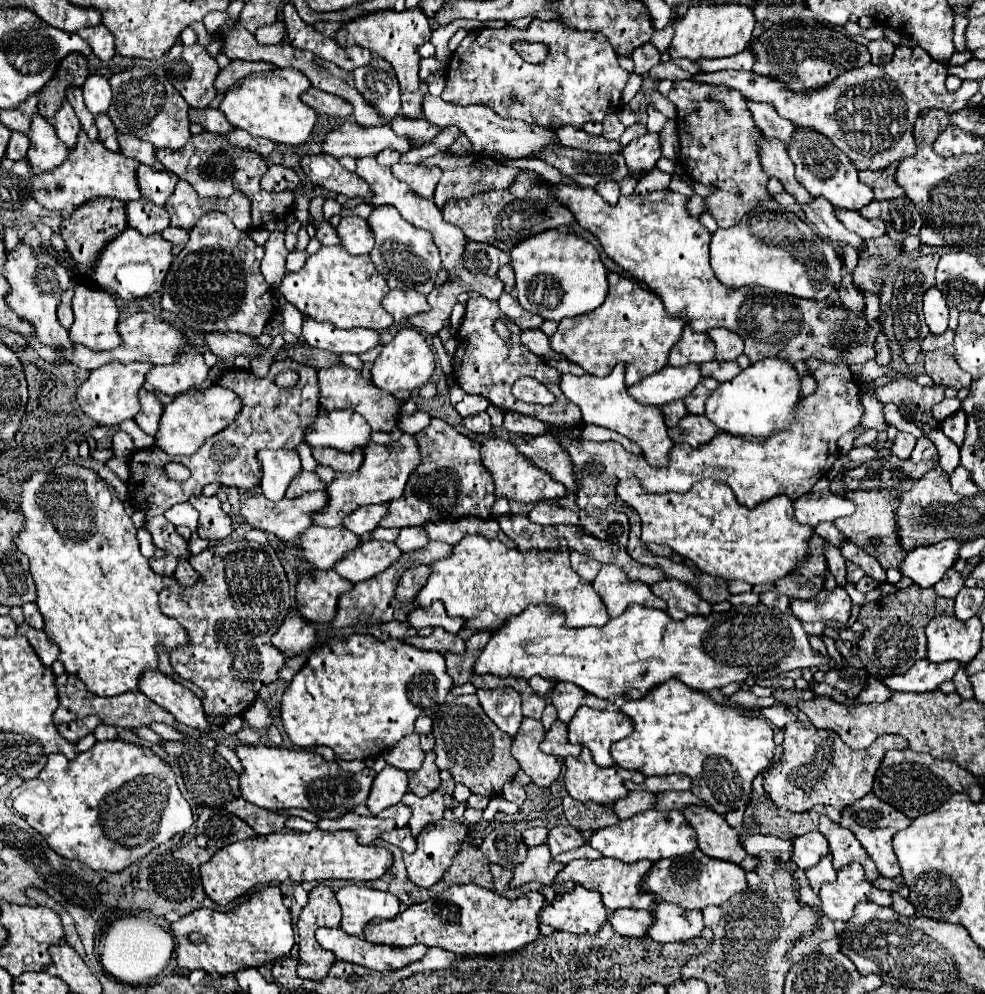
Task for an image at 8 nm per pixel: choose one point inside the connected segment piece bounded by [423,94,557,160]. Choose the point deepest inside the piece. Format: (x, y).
(488, 132)

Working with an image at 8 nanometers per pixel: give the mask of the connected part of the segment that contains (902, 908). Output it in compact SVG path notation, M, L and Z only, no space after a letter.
M893 892L891 898L893 898L891 908L893 908L897 914L903 914L903 916L913 916L913 914L915 914L915 906L913 906L909 900L901 898L897 892Z

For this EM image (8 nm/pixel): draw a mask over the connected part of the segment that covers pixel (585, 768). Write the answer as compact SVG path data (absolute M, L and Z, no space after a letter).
M583 748L577 758L565 760L565 790L575 800L613 804L615 800L627 796L623 786L625 780L641 784L645 776L637 770L623 770L615 766L601 768L593 762L593 756L587 748Z

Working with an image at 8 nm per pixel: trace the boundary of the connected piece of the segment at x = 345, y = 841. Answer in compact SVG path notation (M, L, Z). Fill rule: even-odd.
M283 828L267 836L241 840L217 850L211 860L201 864L201 882L205 894L217 904L229 904L259 884L271 882L323 882L323 880L353 880L367 882L381 878L393 864L393 854L379 846L361 846L357 834L341 832L295 832Z

